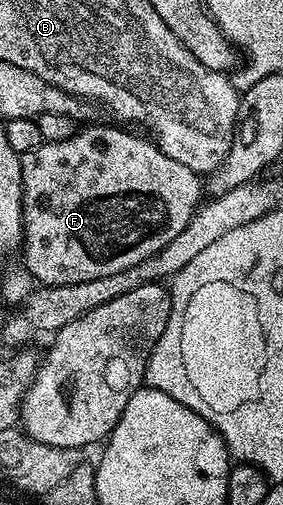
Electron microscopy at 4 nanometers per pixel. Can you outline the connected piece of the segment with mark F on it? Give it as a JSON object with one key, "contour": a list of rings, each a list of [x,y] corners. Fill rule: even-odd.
{"contour":[[[87,124],[82,128],[76,129],[75,135],[66,138],[60,142],[44,142],[41,148],[33,148],[33,152],[22,155],[19,159],[21,164],[21,176],[23,177],[23,244],[21,247],[21,255],[23,254],[22,265],[32,275],[36,283],[44,286],[60,286],[61,284],[81,284],[89,280],[97,280],[97,276],[109,276],[113,272],[125,272],[125,268],[133,268],[133,264],[141,264],[141,260],[145,260],[149,256],[153,256],[161,248],[165,248],[165,244],[169,244],[169,240],[173,240],[173,236],[177,236],[177,232],[181,232],[189,224],[189,220],[195,215],[196,210],[201,205],[201,199],[204,197],[205,190],[201,185],[200,175],[193,173],[189,168],[185,168],[185,164],[177,164],[177,160],[169,160],[169,156],[165,156],[165,152],[161,152],[154,141],[148,140],[146,137],[138,138],[135,134],[130,134],[130,129],[119,128],[117,130],[113,126],[95,126],[96,124]]]}

